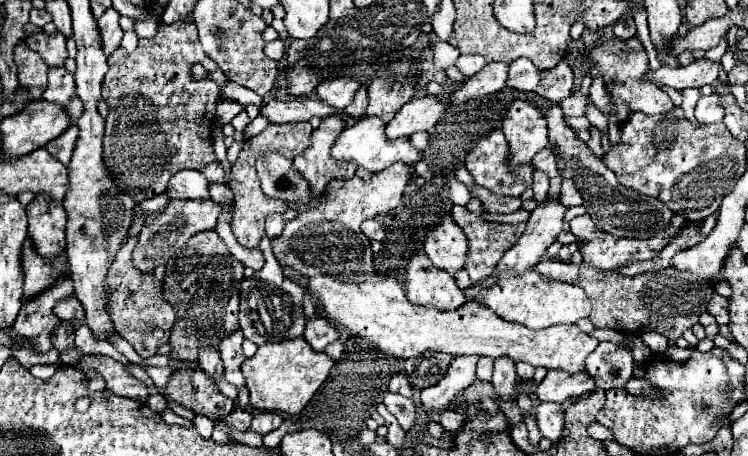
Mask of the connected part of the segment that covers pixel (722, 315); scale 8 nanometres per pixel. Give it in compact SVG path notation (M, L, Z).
M715 293L709 307L707 307L707 311L717 319L719 325L729 325L729 301L725 297Z

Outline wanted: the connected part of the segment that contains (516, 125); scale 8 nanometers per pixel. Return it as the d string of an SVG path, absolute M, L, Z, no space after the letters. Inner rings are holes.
M515 99L507 107L507 115L501 125L509 147L511 147L511 165L531 163L537 151L541 151L549 137L543 111L529 101Z

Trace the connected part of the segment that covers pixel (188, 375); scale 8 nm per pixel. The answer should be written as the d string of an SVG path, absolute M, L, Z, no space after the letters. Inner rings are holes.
M199 369L175 371L167 385L167 393L179 405L195 413L201 411L201 415L207 415L209 419L221 417L235 407L231 399L227 399L225 395L221 397L221 393L215 391L213 381L209 381L209 377L205 377Z

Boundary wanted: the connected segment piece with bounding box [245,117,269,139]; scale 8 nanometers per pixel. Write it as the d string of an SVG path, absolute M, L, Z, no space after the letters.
M255 117L255 119L249 123L249 127L245 129L245 137L247 137L247 139L251 139L253 135L261 133L261 131L263 131L267 125L269 125L269 123L265 121L265 117Z

